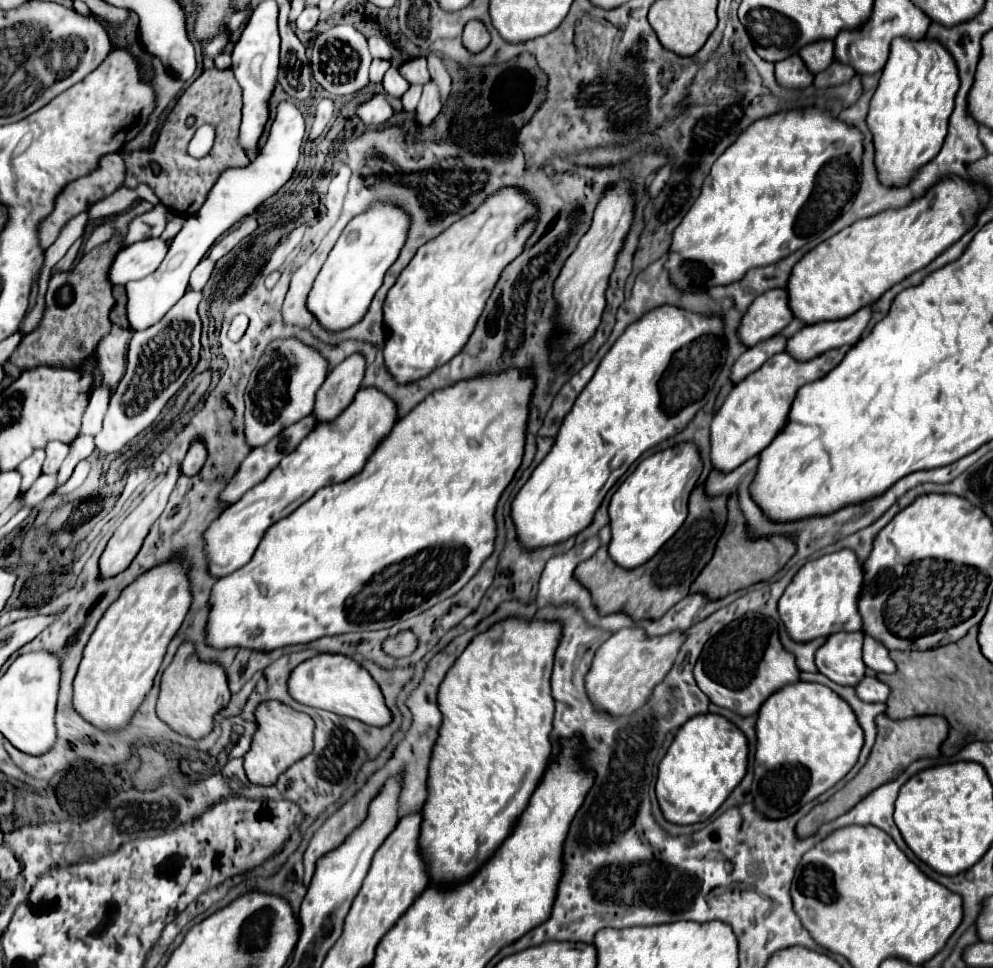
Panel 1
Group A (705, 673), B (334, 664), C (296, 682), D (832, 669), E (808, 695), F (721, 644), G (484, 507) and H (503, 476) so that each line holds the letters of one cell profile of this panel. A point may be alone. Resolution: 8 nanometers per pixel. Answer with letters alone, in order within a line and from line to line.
A F
B C
D
E
G H

